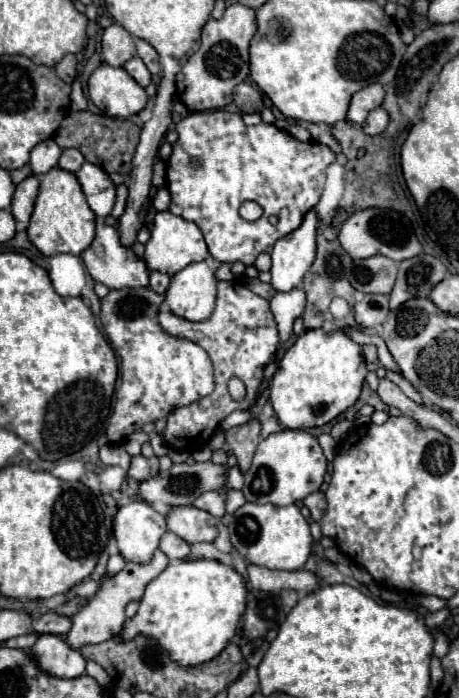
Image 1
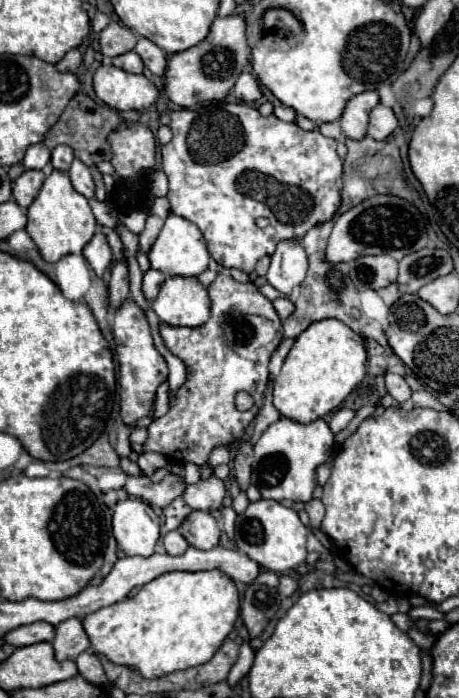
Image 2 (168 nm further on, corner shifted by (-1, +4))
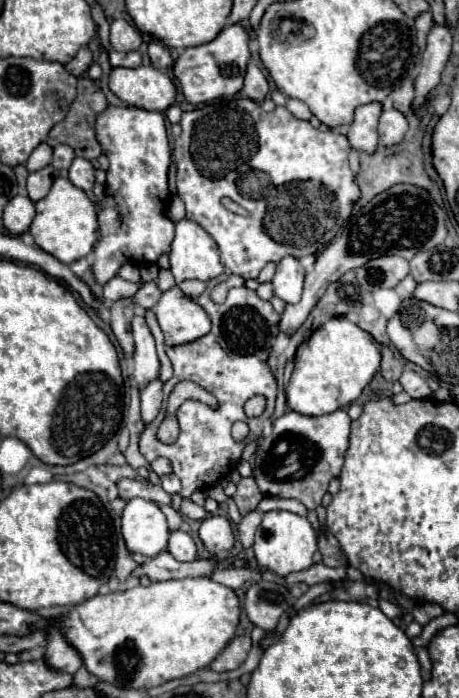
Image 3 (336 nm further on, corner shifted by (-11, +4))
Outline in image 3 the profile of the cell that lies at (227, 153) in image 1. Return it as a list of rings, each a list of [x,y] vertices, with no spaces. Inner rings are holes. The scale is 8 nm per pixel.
[[[221,99],[221,101],[215,101],[215,103],[209,103],[201,109],[193,109],[193,111],[187,111],[183,113],[181,117],[181,129],[183,133],[175,139],[175,147],[173,147],[173,159],[177,163],[177,195],[181,197],[181,201],[185,203],[187,207],[187,219],[199,223],[213,239],[215,243],[219,245],[219,253],[221,253],[221,263],[231,271],[231,273],[237,273],[241,275],[243,279],[255,279],[259,275],[259,271],[265,267],[265,263],[273,261],[273,263],[279,263],[283,257],[287,255],[293,255],[293,257],[305,257],[305,255],[313,255],[319,251],[321,245],[327,245],[337,229],[341,227],[341,223],[351,215],[351,209],[355,205],[355,201],[359,199],[359,187],[355,185],[355,179],[353,179],[353,171],[347,163],[347,155],[351,151],[351,145],[347,141],[345,135],[337,135],[337,133],[331,133],[331,131],[321,131],[321,129],[315,129],[309,121],[301,121],[301,119],[295,119],[285,107],[277,107],[275,111],[271,113],[265,113],[255,101],[251,99]],[[223,197],[231,197],[235,203],[239,203],[241,207],[245,207],[249,211],[249,215],[237,215],[237,213],[231,213],[227,211],[223,205],[221,205],[221,199]]]

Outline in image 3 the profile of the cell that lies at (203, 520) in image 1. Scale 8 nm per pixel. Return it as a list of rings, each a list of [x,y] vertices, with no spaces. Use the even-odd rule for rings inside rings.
[[[211,515],[211,517],[203,519],[203,523],[199,527],[199,539],[203,541],[205,549],[211,555],[225,553],[235,543],[235,537],[233,537],[233,529],[231,529],[229,519],[219,517],[219,515]]]

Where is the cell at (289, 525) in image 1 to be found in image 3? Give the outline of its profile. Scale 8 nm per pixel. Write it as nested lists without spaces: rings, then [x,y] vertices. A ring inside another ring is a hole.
[[[273,509],[263,515],[263,521],[255,533],[253,551],[255,551],[257,563],[261,567],[285,577],[287,573],[303,571],[307,567],[311,567],[313,553],[317,551],[317,533],[311,527],[311,523],[307,521],[307,517],[299,517],[289,511]]]

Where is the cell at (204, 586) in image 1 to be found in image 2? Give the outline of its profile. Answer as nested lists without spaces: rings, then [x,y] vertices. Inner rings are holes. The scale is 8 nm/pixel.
[[[173,571],[143,585],[133,597],[85,615],[81,625],[95,655],[135,669],[147,679],[157,679],[207,663],[231,633],[237,617],[237,587],[221,571]]]

